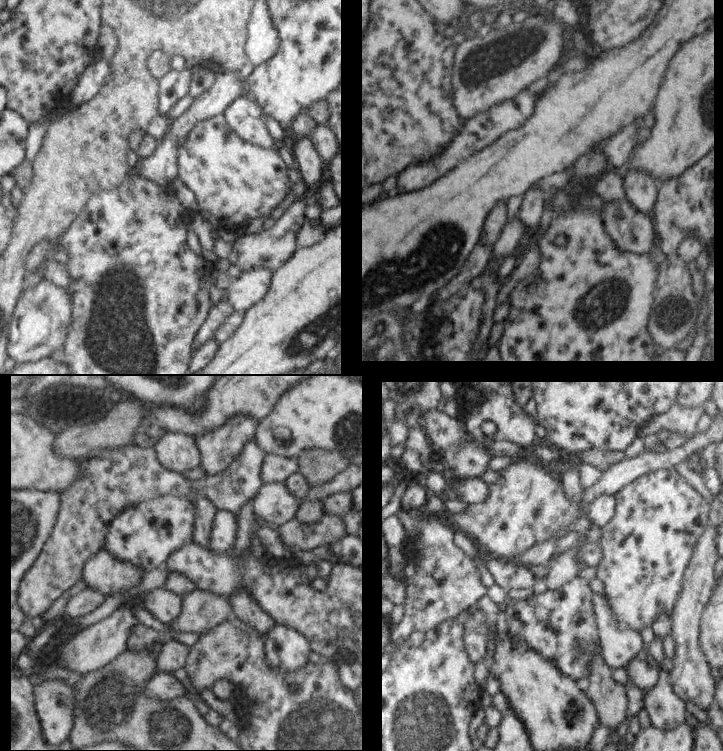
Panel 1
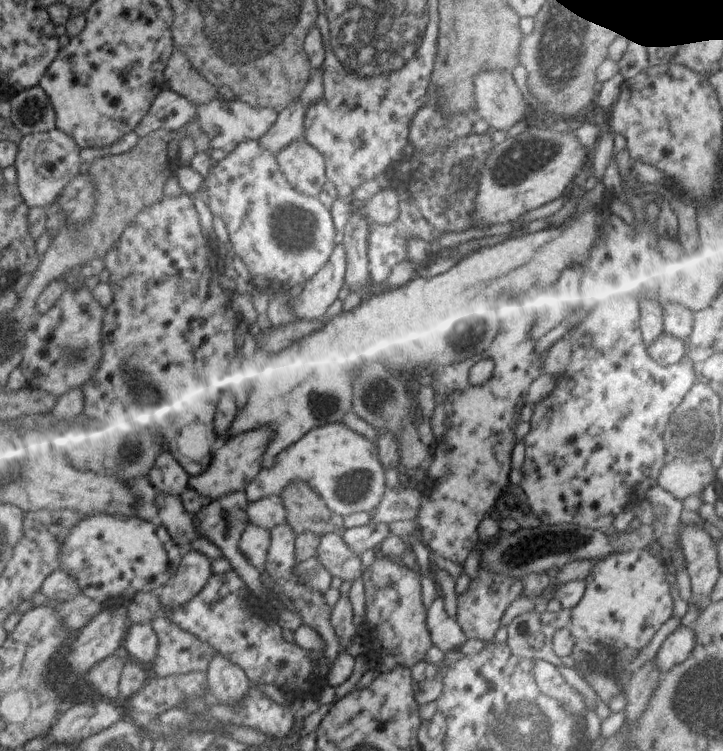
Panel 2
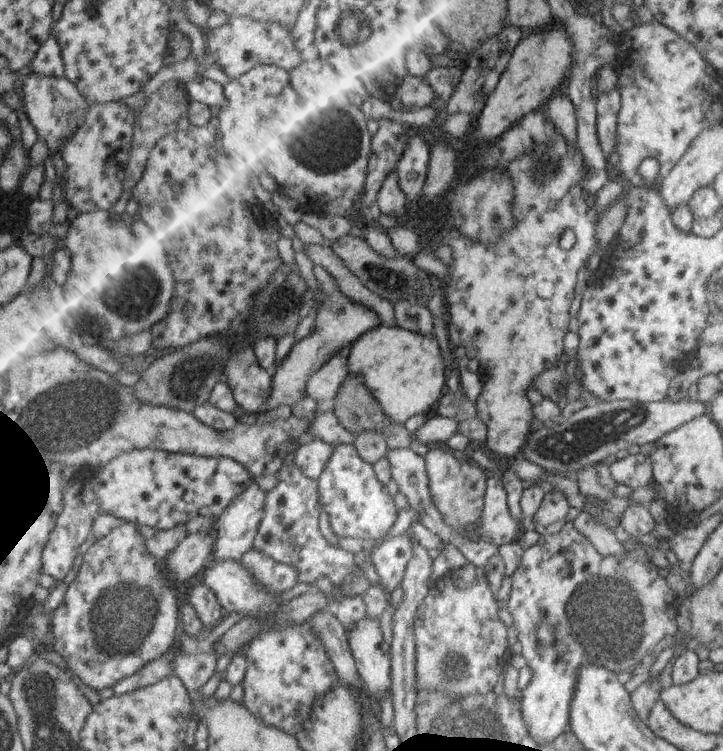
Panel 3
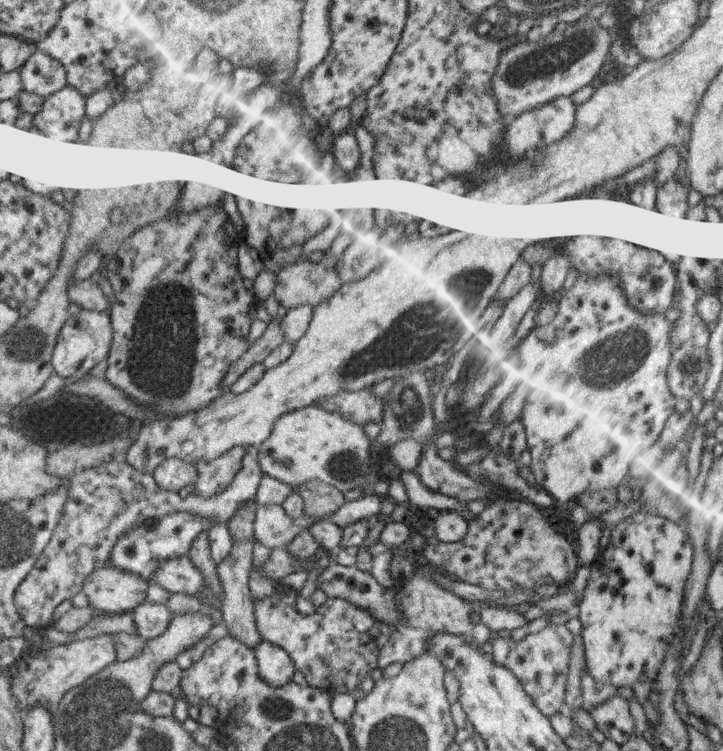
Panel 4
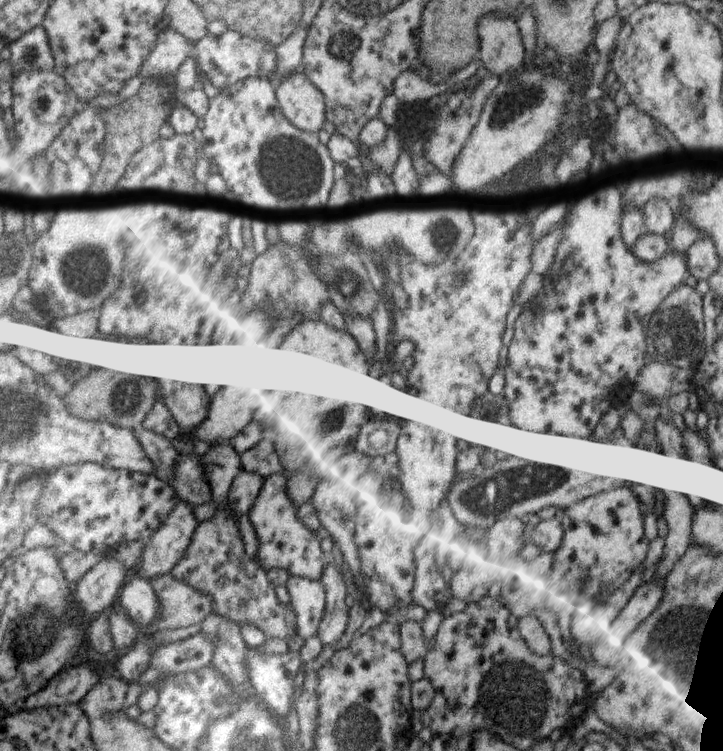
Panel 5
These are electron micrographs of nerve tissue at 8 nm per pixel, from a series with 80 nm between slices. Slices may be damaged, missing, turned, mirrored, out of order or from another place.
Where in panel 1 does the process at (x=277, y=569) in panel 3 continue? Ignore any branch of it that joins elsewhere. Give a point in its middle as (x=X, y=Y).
(x=202, y=610)

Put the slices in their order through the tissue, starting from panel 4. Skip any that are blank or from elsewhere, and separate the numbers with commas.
4, 1, 2, 5, 3

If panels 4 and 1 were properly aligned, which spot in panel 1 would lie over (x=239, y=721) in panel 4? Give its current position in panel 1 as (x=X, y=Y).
(x=254, y=699)

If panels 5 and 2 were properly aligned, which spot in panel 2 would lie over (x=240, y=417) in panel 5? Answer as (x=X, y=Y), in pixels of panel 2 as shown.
(x=249, y=468)

